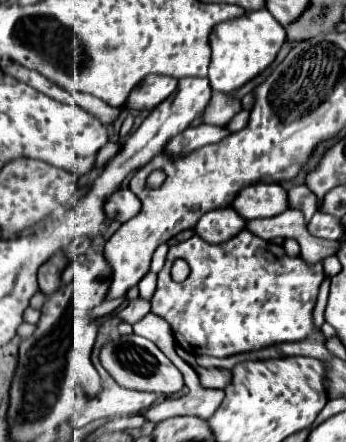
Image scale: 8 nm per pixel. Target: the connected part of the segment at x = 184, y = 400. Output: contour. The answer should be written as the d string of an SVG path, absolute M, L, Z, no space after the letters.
M182 372L182 378L188 386L188 394L176 400L164 400L162 404L154 404L142 412L142 416L150 422L162 422L172 416L198 416L208 420L225 396L223 389L206 390L198 384L198 376L192 372Z

